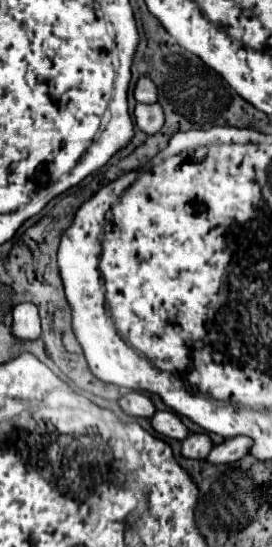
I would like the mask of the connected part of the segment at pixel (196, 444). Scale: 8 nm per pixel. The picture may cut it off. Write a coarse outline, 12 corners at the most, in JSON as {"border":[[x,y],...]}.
{"border":[[193,433],[183,441],[181,453],[205,459],[213,449],[207,433]]}

